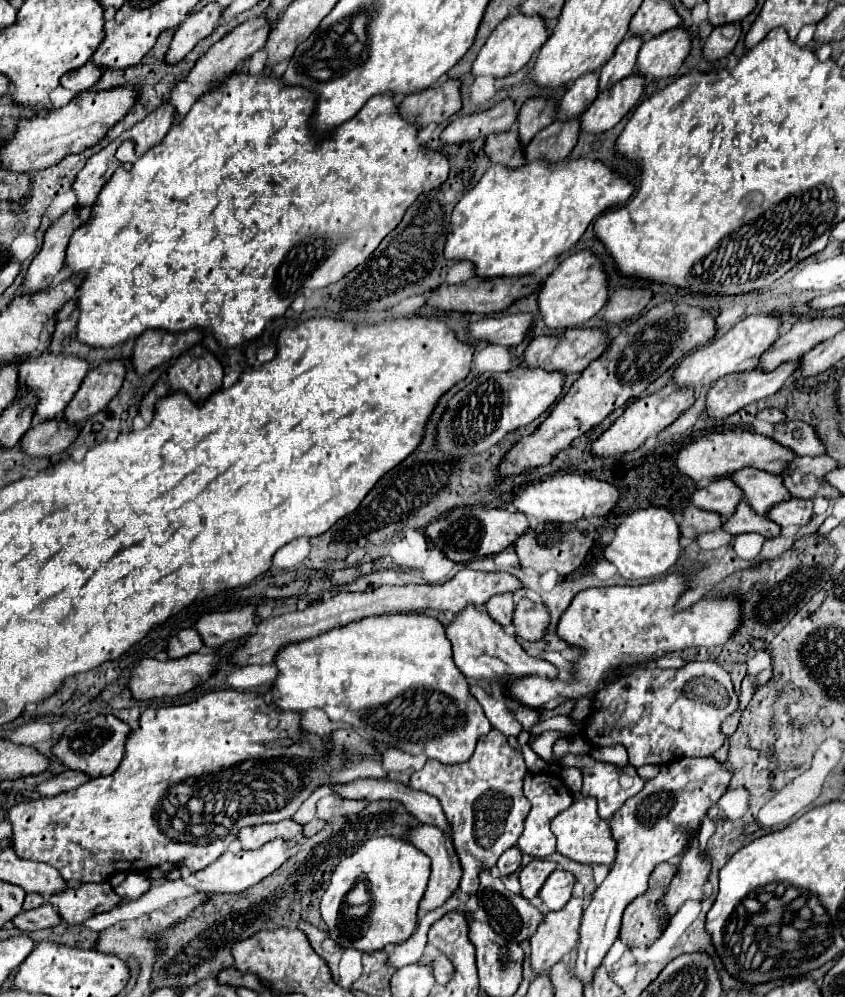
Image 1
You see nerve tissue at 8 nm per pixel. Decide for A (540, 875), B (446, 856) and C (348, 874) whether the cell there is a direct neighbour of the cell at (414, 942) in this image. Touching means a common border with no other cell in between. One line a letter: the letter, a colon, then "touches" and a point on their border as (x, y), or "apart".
A: apart
B: touches (444, 902)
C: touches (410, 936)

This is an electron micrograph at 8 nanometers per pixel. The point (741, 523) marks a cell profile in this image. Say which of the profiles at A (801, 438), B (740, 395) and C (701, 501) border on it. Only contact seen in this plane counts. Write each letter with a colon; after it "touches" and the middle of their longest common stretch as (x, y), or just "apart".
A: apart
B: apart
C: touches (734, 510)

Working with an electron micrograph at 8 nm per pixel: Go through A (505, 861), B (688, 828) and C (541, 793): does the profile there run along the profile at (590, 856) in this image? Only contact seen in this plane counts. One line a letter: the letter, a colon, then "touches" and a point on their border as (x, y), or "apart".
A: apart
B: touches (614, 841)
C: touches (552, 820)

